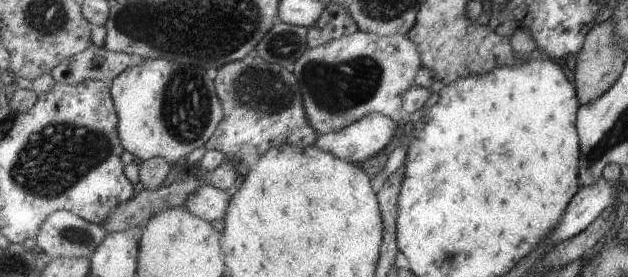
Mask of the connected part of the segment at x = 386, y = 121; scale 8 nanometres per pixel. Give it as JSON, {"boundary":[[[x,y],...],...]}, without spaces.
{"boundary":[[[370,113],[354,124],[347,126],[346,129],[320,136],[314,146],[320,150],[335,154],[342,160],[361,164],[364,160],[368,160],[368,158],[374,156],[374,154],[378,154],[380,150],[384,150],[390,144],[390,140],[396,136],[396,129],[401,126],[403,124],[398,124],[397,121],[385,114]]]}

